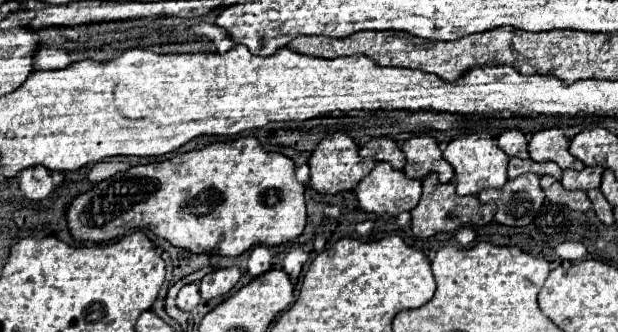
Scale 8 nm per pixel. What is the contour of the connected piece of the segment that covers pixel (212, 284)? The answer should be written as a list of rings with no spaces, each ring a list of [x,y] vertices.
[[[226,267],[226,269],[216,269],[200,281],[200,295],[202,299],[214,299],[220,295],[226,295],[240,279],[240,269],[238,267]]]

